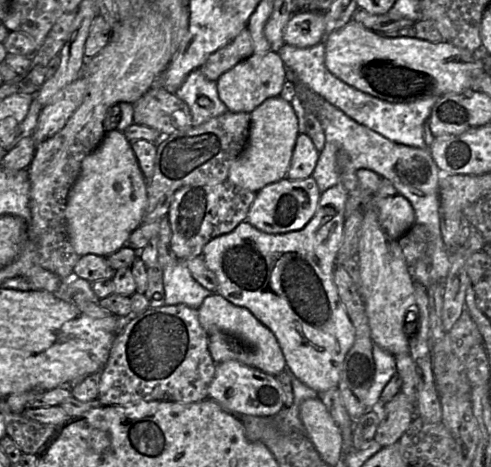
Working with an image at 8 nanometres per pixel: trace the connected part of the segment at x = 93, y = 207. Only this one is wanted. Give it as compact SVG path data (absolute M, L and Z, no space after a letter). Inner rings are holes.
M119 130L107 131L100 145L82 162L66 206L72 247L79 256L107 257L121 248L141 224L147 205L147 182L129 140Z

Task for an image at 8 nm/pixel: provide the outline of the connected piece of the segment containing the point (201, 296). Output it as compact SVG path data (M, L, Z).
M184 261L164 268L162 278L166 305L184 304L197 310L207 296L214 294L193 278Z

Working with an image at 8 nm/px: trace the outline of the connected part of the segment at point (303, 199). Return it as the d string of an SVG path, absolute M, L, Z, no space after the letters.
M312 176L301 180L283 178L256 192L246 221L255 228L269 234L282 234L300 230L314 216L320 194L317 183Z

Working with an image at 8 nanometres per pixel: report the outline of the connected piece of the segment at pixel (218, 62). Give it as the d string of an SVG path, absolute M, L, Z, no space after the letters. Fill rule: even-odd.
M244 29L233 41L212 53L198 69L211 81L254 54L251 34Z

